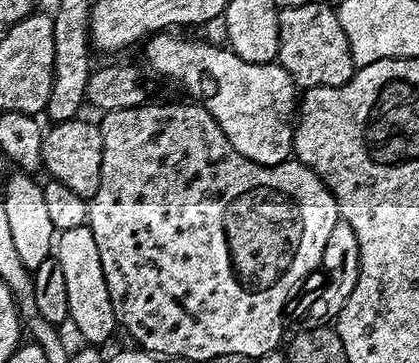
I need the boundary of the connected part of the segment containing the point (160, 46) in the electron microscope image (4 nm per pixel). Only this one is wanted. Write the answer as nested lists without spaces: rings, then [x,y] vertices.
[[[159,32],[149,39],[145,43],[146,46],[146,62],[155,70],[156,73],[162,74],[166,70],[166,74],[170,78],[179,78],[182,81],[182,86],[186,90],[202,90],[202,94],[206,99],[204,99],[204,105],[206,111],[208,111],[212,117],[216,120],[216,124],[220,124],[220,128],[224,132],[224,136],[228,136],[228,140],[232,144],[232,148],[236,148],[236,152],[240,152],[248,160],[253,162],[258,162],[262,166],[275,166],[281,162],[287,161],[291,157],[292,147],[294,144],[294,128],[295,128],[295,118],[296,118],[296,94],[294,98],[294,93],[296,93],[296,87],[294,82],[288,76],[288,72],[283,66],[279,66],[274,62],[249,62],[244,60],[240,56],[236,56],[234,51],[227,48],[225,45],[213,46],[210,42],[197,42],[194,38],[177,38],[177,33],[174,32]]]

